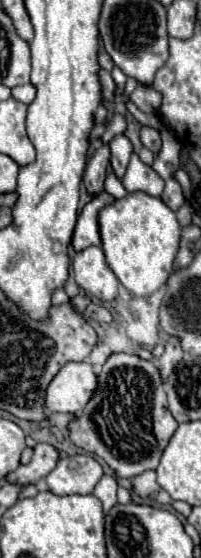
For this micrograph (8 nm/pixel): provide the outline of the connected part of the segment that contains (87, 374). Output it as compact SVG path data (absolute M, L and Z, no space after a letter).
M67 362L47 388L45 408L79 414L97 390L97 374L89 362Z

